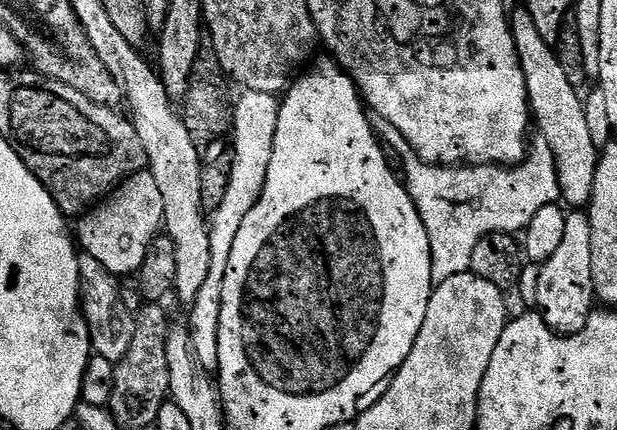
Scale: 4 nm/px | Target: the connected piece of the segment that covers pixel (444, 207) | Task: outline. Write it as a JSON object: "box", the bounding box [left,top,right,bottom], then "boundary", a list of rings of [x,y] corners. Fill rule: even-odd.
{"box":[371,115,553,284],"boundary":[[[372,115],[371,129],[384,145],[395,147],[394,159],[403,163],[401,176],[407,192],[425,222],[431,251],[431,278],[435,284],[445,282],[462,272],[471,271],[473,249],[481,238],[496,230],[526,229],[529,214],[537,205],[550,203],[553,196],[553,161],[551,152],[539,146],[522,164],[472,164],[470,166],[440,166],[425,162],[403,141],[401,130],[393,122]],[[552,192],[552,196],[551,196]]]}

